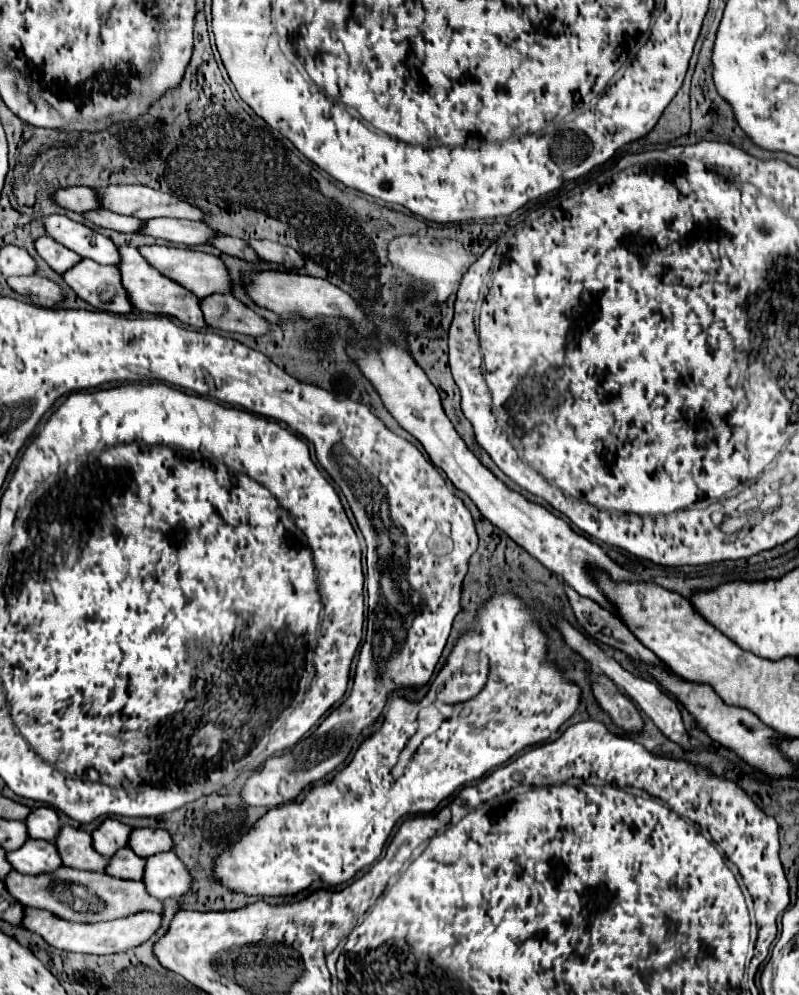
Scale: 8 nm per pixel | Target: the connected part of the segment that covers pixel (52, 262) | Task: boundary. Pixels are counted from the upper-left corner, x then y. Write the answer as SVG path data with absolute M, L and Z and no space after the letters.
M43 236L35 242L35 248L39 252L39 256L57 272L63 274L69 268L73 268L79 260L83 260L79 254L71 252L69 248L65 248L63 244L55 242L51 236Z

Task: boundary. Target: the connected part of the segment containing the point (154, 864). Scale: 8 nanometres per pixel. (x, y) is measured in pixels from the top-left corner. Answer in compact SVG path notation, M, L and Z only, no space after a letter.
M161 852L147 858L143 882L147 884L147 892L151 896L165 900L183 896L191 888L193 876L175 852Z

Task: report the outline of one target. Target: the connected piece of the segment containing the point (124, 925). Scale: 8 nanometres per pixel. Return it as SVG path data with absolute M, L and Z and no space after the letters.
M25 908L25 918L23 926L47 940L53 948L67 950L67 952L87 952L87 954L115 954L115 952L125 952L131 950L143 942L147 942L151 936L157 934L161 928L161 918L153 912L137 912L121 920L113 922L97 922L97 924L75 924L67 922L63 918L57 918L55 914L47 910L37 910L37 908Z

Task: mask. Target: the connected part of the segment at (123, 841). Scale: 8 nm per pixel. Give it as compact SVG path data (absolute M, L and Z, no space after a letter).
M105 820L95 832L93 832L93 846L99 854L111 858L119 848L129 846L129 836L133 828L119 822L119 820Z

